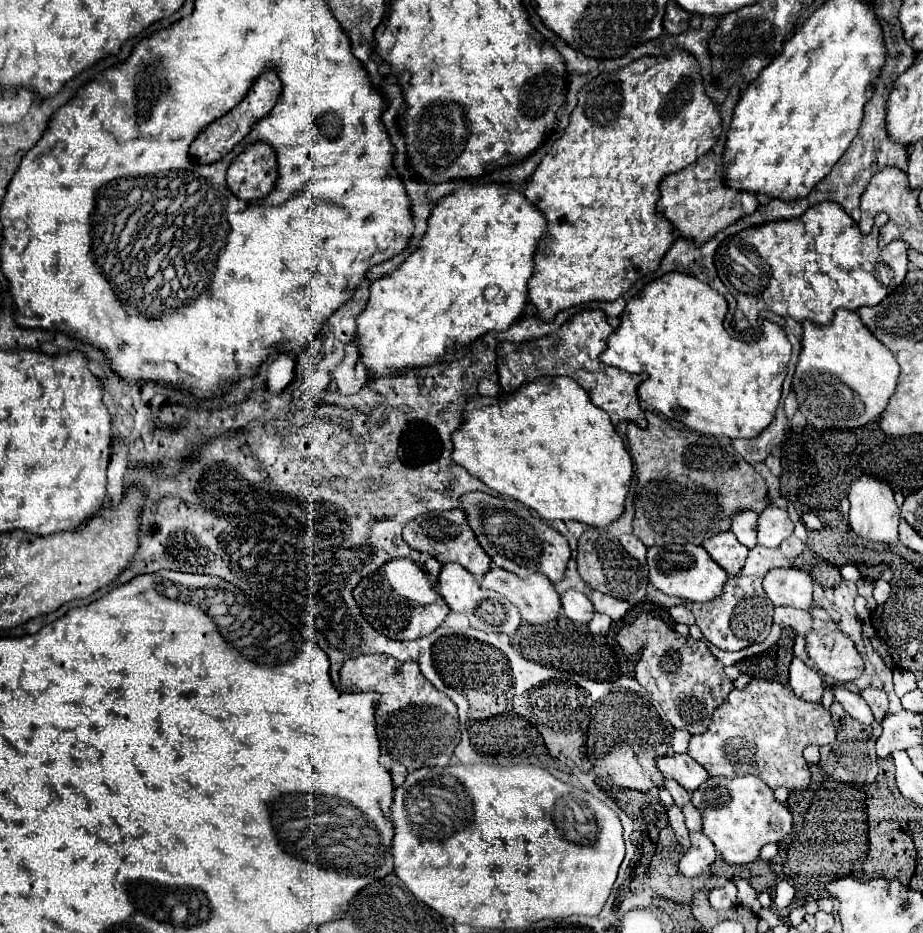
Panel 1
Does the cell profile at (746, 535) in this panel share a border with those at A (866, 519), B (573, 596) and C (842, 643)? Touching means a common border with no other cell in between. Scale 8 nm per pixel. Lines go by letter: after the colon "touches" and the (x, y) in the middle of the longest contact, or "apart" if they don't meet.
A: apart
B: apart
C: apart

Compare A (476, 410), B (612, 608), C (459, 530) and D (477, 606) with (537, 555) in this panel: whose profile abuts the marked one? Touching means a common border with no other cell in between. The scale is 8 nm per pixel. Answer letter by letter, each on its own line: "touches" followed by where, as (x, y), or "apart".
A: touches (526, 506)
B: apart
C: touches (475, 535)
D: apart

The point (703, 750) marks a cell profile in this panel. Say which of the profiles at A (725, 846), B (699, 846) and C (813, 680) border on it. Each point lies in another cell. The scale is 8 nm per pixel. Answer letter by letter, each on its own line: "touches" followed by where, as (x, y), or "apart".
A: touches (745, 775)
B: apart
C: touches (800, 697)

